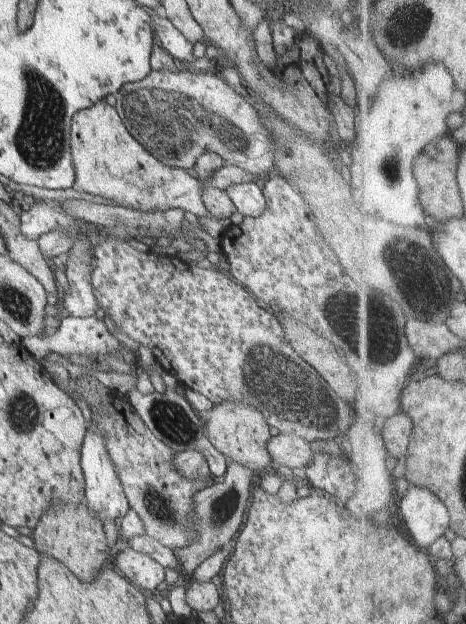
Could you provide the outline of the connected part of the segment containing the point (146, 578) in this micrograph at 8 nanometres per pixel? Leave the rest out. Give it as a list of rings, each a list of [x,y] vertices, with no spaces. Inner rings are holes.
[[[132,547],[115,551],[116,568],[125,578],[150,594],[160,582],[164,582],[164,567],[150,556],[134,550]]]

